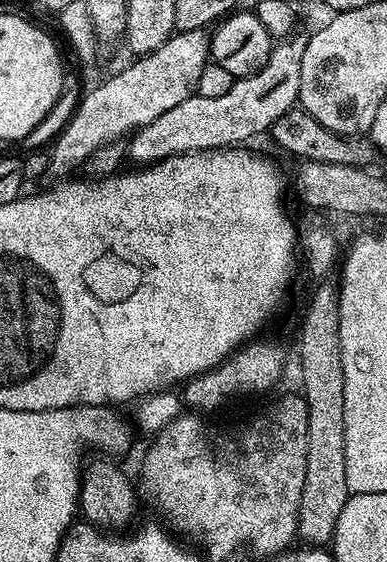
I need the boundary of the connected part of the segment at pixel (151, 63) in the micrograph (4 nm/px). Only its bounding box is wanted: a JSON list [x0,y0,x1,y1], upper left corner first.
[47,29,211,179]

